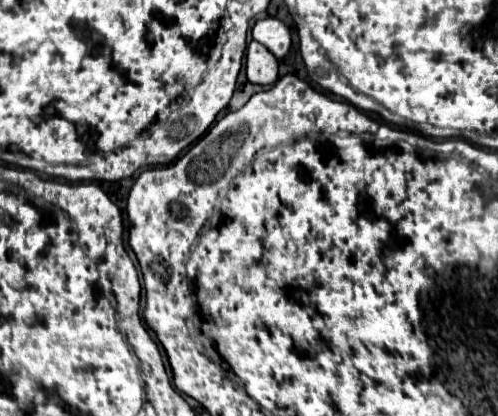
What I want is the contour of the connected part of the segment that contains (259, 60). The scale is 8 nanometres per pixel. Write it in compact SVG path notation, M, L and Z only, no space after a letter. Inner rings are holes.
M257 41L247 47L247 79L257 85L273 85L279 79L279 61Z

